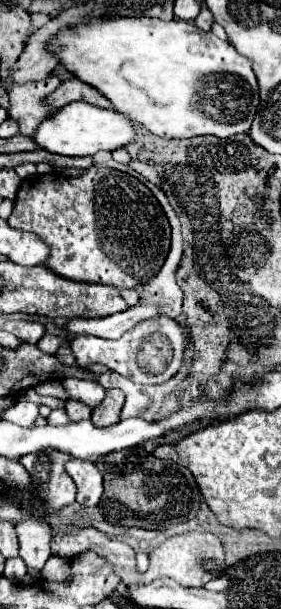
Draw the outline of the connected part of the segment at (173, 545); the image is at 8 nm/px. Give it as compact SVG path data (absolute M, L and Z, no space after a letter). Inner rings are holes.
M184 532L184 534L178 534L178 536L172 536L172 538L164 540L156 550L152 550L150 568L142 574L136 570L136 566L132 562L128 564L124 558L122 558L120 564L122 566L118 568L118 576L122 578L122 582L126 586L150 584L156 578L172 578L186 588L202 588L210 580L214 580L218 576L224 576L224 572L226 572L222 542L216 534L210 534L210 532Z

